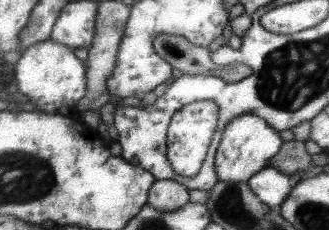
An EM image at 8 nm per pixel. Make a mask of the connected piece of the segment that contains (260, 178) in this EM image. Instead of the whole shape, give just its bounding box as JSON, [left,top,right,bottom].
[248,165,292,208]

